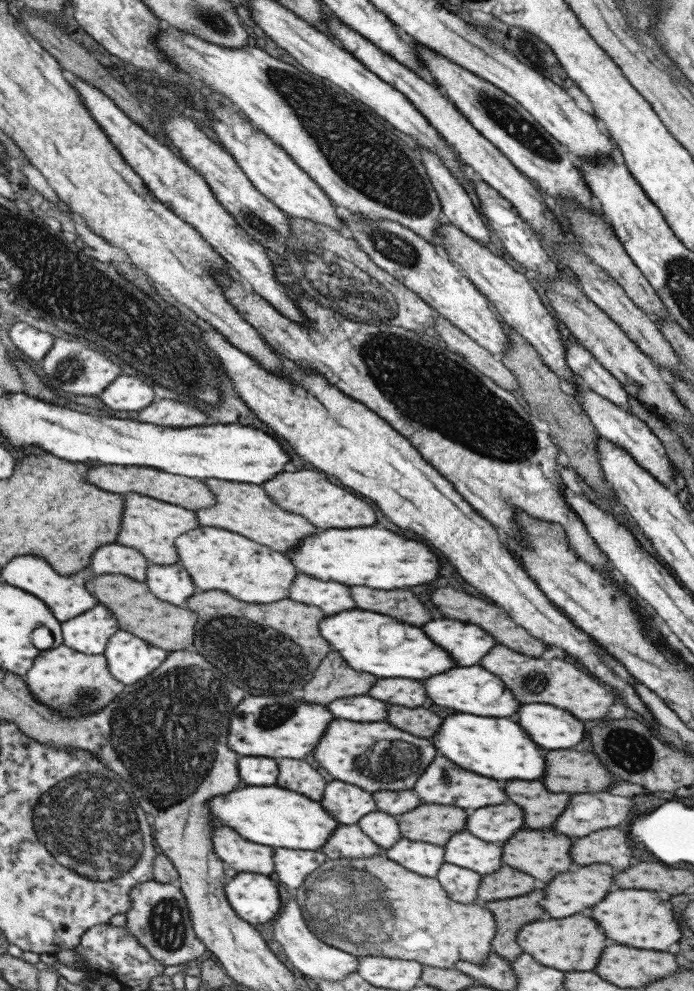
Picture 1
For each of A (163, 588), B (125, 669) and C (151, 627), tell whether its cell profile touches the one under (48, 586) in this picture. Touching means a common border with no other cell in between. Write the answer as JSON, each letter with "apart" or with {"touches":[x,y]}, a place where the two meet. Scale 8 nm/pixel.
{"A":"apart","B":"apart","C":{"touches":[89,591]}}

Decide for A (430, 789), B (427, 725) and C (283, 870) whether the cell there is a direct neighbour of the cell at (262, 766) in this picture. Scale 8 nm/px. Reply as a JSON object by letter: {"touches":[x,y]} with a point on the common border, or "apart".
{"A":"apart","B":"apart","C":"apart"}

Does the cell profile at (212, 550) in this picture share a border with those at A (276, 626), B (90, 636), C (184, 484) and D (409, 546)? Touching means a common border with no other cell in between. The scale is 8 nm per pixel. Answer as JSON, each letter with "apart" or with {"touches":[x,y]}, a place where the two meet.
{"A":{"touches":[242,600]},"B":"apart","C":"apart","D":{"touches":[291,561]}}

